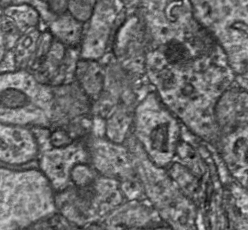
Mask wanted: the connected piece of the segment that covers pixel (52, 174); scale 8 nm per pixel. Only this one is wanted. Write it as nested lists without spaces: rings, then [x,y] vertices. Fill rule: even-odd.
[[[39,126],[29,127],[37,145],[39,170],[48,178],[54,193],[74,186],[70,177],[71,170],[77,164],[91,164],[91,157],[82,138],[73,139],[65,147],[52,145],[52,131]]]

